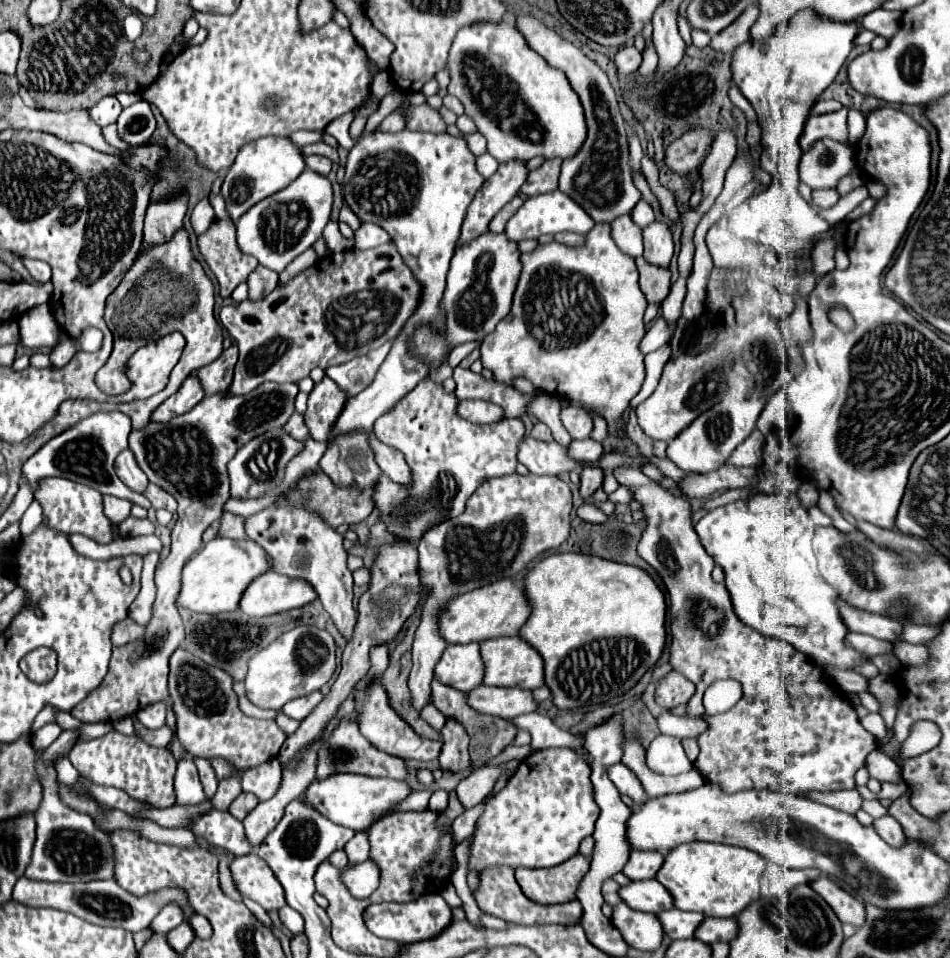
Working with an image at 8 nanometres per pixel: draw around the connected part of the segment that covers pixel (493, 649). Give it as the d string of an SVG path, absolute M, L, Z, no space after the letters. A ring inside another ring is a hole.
M519 636L511 638L493 638L489 642L481 642L481 658L483 658L483 684L485 686L519 686L525 690L535 690L543 686L543 658L535 648L523 642Z

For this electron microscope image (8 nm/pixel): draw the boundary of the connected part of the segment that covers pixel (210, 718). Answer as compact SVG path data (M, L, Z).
M185 648L173 652L169 668L169 696L177 718L177 736L191 756L223 758L235 770L247 770L247 766L257 766L279 754L285 734L273 720L255 720L239 710L233 678L227 672L207 666Z

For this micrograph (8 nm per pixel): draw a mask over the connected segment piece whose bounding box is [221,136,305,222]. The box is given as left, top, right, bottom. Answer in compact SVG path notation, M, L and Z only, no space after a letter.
M259 138L243 146L235 158L235 164L229 168L221 194L225 198L225 210L233 222L237 222L253 204L259 200L283 190L289 186L301 172L305 170L305 162L301 150L293 146L287 138Z

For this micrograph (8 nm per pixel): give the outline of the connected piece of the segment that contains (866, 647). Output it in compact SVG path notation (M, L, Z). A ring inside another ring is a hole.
M849 632L847 642L849 642L855 650L859 650L859 652L867 652L867 654L891 654L891 652L893 652L891 642L877 640L877 638L865 636L865 634L855 634L855 632Z

